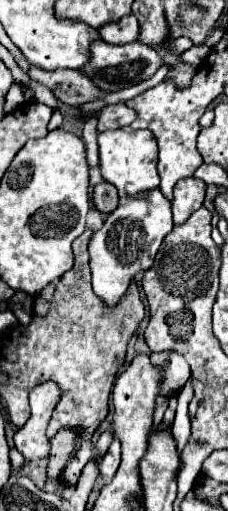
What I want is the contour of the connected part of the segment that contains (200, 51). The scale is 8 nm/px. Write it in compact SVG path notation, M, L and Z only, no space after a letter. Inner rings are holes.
M204 45L204 47L193 46L189 50L182 53L181 58L184 62L199 67L203 64L203 62L205 62L210 51L211 49L206 45Z

